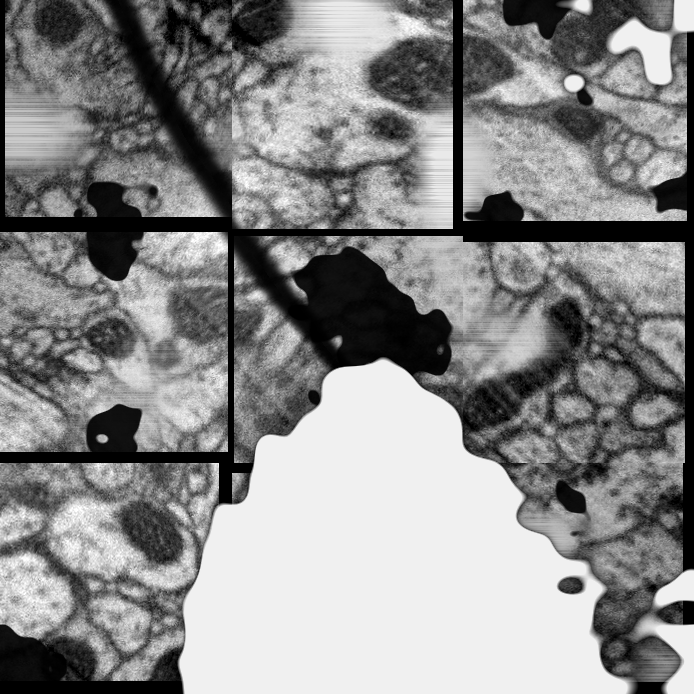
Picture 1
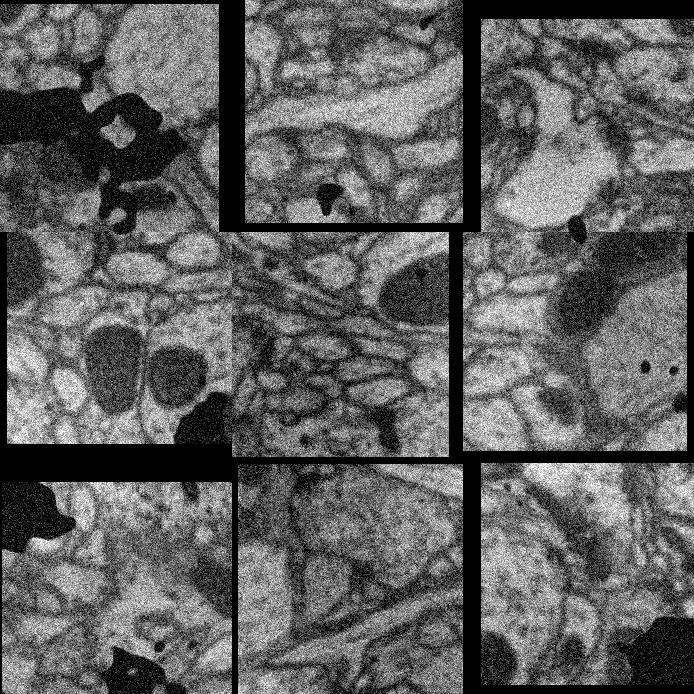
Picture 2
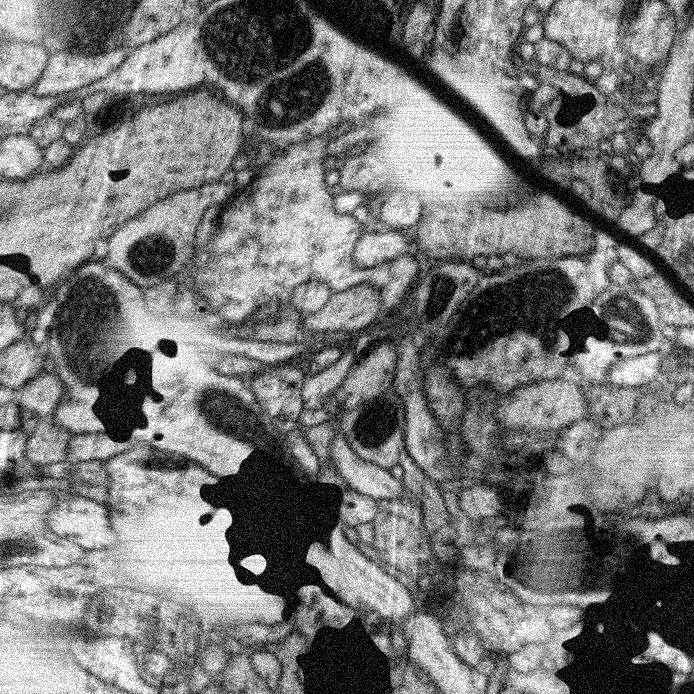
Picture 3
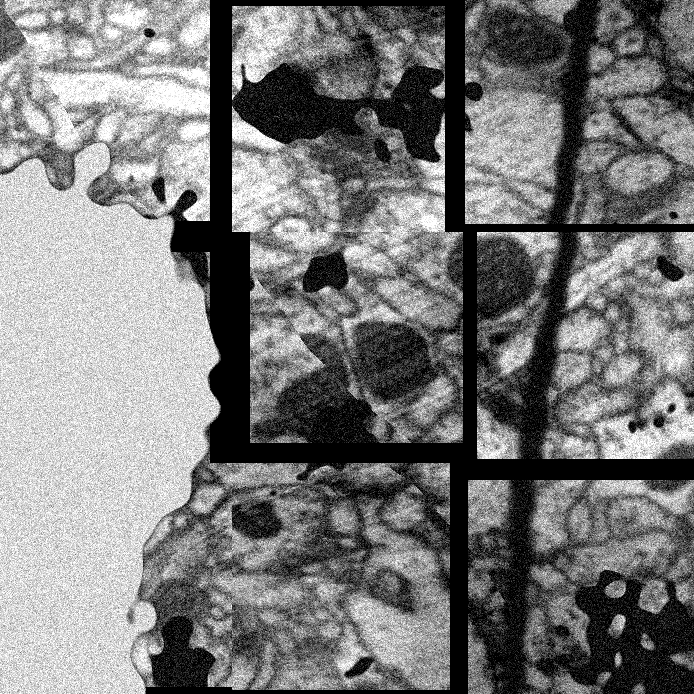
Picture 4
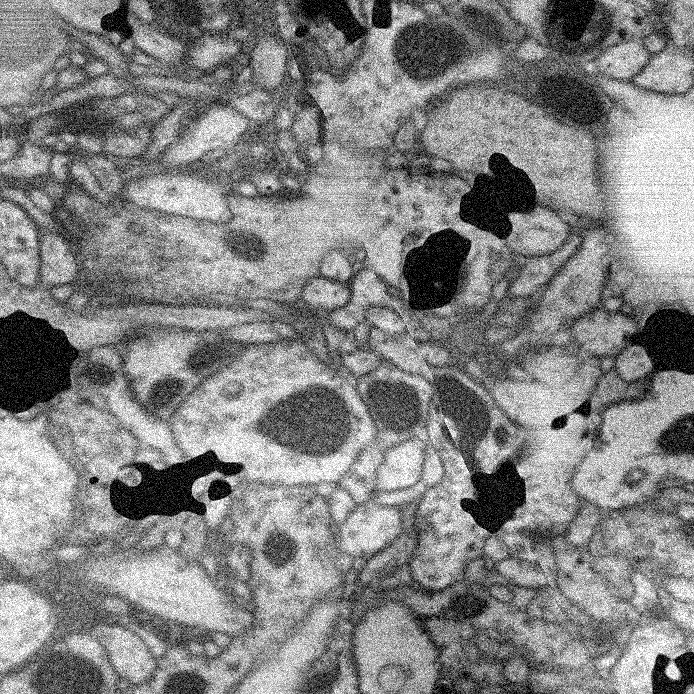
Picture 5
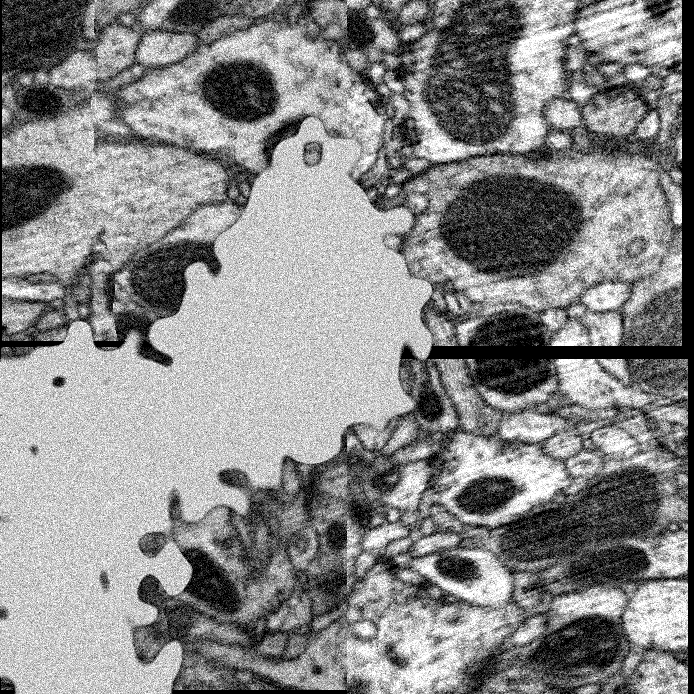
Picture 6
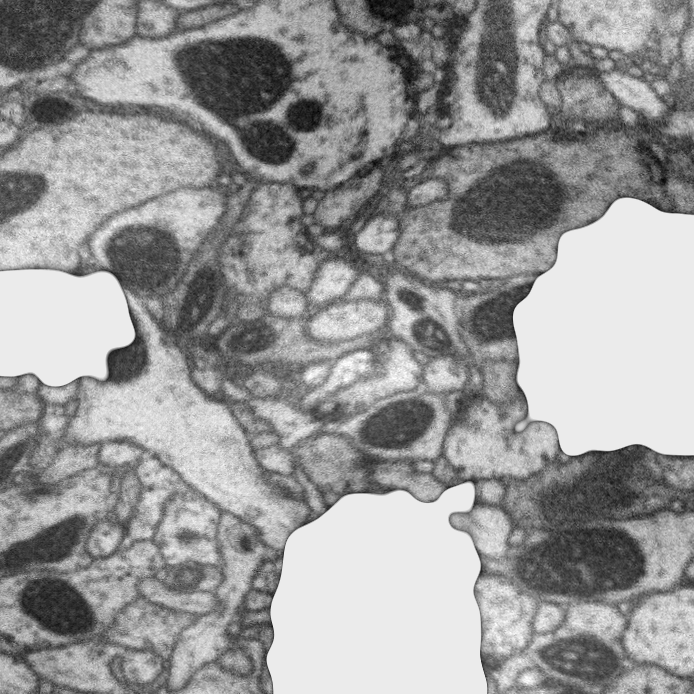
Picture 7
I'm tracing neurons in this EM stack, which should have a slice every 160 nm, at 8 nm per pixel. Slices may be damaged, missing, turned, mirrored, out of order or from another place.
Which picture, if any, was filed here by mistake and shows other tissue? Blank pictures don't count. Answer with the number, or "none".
none

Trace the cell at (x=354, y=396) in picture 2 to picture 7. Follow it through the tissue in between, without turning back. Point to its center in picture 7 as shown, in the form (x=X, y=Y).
(x=118, y=454)

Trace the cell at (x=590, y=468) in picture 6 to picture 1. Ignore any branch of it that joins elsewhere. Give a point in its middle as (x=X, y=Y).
(x=149, y=436)

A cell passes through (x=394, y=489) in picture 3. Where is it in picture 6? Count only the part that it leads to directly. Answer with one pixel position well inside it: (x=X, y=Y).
(x=466, y=571)

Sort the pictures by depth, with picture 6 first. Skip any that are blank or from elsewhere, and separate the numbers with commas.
6, 7, 3, 1, 5, 4, 2

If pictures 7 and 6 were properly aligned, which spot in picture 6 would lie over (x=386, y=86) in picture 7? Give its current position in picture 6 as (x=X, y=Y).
(x=360, y=112)

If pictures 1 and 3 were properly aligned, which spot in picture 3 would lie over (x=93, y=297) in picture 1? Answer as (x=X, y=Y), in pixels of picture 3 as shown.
(x=631, y=284)

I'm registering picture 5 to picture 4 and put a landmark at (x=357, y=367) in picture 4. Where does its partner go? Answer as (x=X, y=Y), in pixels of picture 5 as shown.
(x=362, y=412)

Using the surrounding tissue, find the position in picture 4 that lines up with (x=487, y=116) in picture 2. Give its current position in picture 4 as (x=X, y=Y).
(x=494, y=562)

